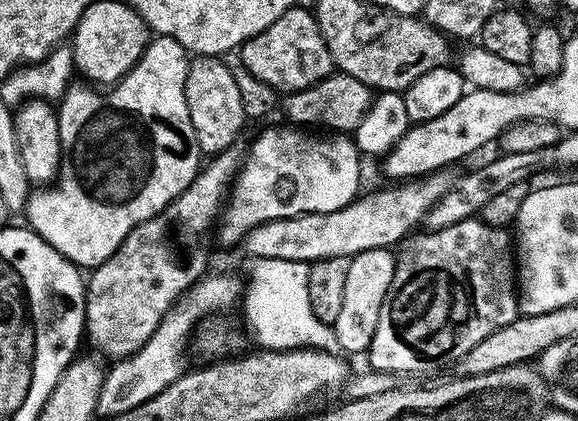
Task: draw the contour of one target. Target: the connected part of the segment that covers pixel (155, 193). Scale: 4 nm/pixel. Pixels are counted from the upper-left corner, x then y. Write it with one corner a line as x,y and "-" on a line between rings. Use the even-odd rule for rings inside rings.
156,36
137,64
115,86
101,90
76,82
59,101
60,174
51,186
29,195
26,224
77,268
91,270
106,262
134,226
154,218
171,200
179,198
200,171
202,153
186,106
184,83
189,63
189,53
174,38

